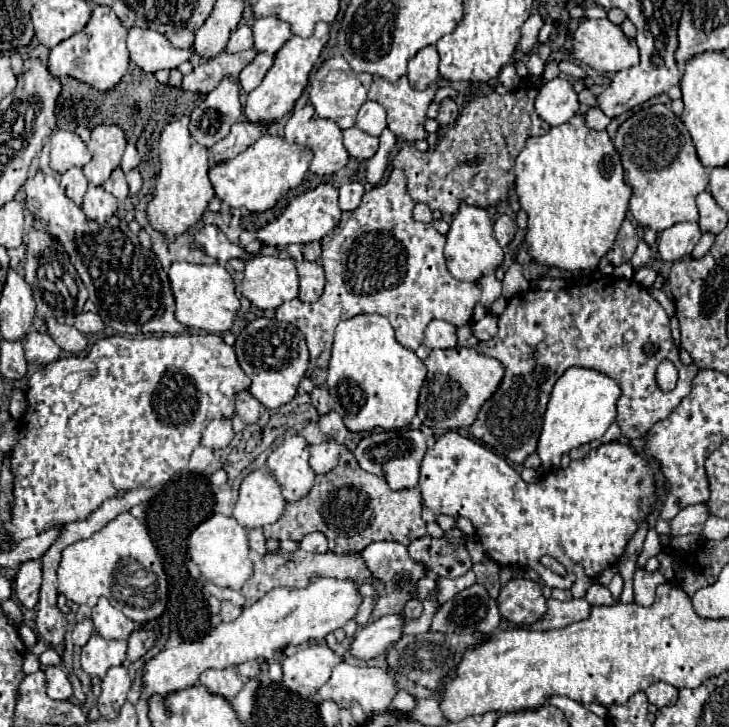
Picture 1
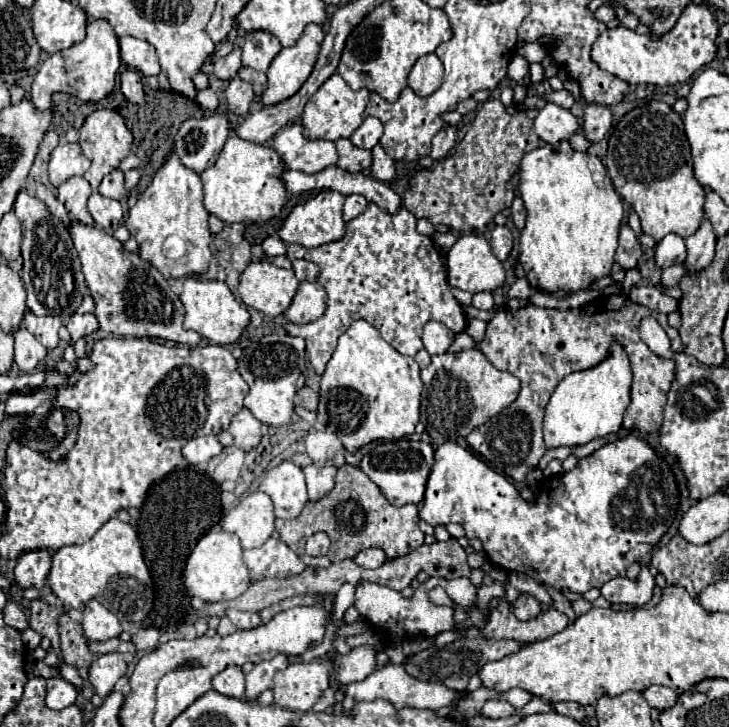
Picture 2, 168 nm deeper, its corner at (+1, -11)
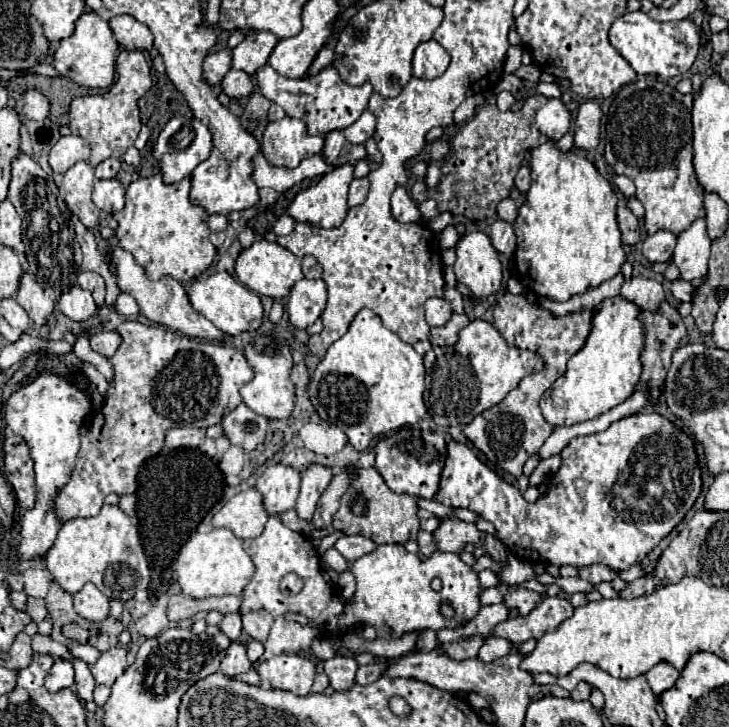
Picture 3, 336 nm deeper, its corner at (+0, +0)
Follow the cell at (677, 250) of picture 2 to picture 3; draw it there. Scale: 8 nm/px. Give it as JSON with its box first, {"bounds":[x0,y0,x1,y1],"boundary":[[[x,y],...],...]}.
{"bounds":[642,230,676,262],"boundary":[[[662,230],[654,236],[648,236],[642,244],[642,254],[650,262],[668,262],[672,258],[672,252],[676,248],[676,234]]]}

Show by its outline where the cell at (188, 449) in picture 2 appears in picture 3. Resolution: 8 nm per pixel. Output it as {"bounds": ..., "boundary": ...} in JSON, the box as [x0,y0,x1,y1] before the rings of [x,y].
{"bounds":[166,428,206,448],"boundary":[[[172,428],[166,434],[166,446],[176,448],[200,448],[206,440],[206,430],[202,428]]]}

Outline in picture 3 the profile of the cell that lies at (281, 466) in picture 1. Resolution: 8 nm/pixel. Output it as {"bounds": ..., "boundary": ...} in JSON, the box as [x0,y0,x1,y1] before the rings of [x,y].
{"bounds":[256,464,302,514],"boundary":[[[272,464],[268,466],[256,482],[256,488],[264,496],[264,506],[268,514],[280,514],[296,506],[298,488],[302,474],[288,464]]]}

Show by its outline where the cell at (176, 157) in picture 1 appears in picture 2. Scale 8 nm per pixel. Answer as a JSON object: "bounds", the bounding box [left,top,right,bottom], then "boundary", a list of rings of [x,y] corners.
{"bounds":[125,153,211,279],"boundary":[[[171,153],[153,177],[151,185],[129,209],[125,225],[139,245],[141,259],[159,269],[167,279],[181,279],[187,275],[205,273],[209,269],[211,231],[207,227],[207,219],[209,213],[203,207],[203,185],[199,175],[187,167],[181,167],[177,155]]]}

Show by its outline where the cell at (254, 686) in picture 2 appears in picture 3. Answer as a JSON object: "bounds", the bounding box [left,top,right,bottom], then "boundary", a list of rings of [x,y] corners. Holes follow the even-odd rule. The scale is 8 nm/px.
{"bounds":[240,516,482,664],"boundary":[[[270,516],[264,532],[258,536],[258,538],[252,538],[252,540],[246,540],[244,542],[244,550],[250,554],[254,566],[256,566],[256,572],[250,580],[250,584],[244,588],[244,600],[242,600],[242,606],[240,606],[240,612],[248,612],[248,610],[258,610],[258,608],[264,608],[268,610],[276,620],[274,620],[274,626],[268,634],[268,640],[264,642],[264,654],[262,658],[256,662],[256,664],[262,664],[262,660],[270,660],[270,656],[278,654],[278,652],[300,652],[300,650],[306,650],[310,648],[310,642],[314,636],[320,636],[320,634],[326,634],[326,628],[328,632],[332,634],[340,634],[340,632],[348,632],[352,630],[356,624],[370,624],[376,628],[378,632],[378,638],[386,638],[386,640],[392,640],[392,638],[400,638],[402,634],[406,632],[420,632],[420,630],[442,630],[442,628],[454,628],[458,622],[462,620],[472,620],[478,610],[480,610],[480,594],[482,594],[482,586],[480,586],[480,580],[478,580],[478,572],[472,570],[472,566],[464,564],[460,560],[458,554],[448,554],[448,552],[434,552],[430,558],[422,560],[420,562],[420,556],[418,554],[410,554],[406,552],[406,548],[402,544],[382,544],[378,546],[374,552],[358,558],[354,564],[352,564],[352,572],[356,576],[356,594],[350,602],[342,602],[338,594],[332,592],[332,588],[324,582],[322,578],[322,570],[320,570],[320,556],[318,552],[310,546],[310,540],[298,532],[292,532],[290,528],[286,528],[278,516]],[[278,570],[292,570],[294,574],[298,574],[302,580],[304,580],[304,588],[294,594],[294,596],[286,596],[278,590]],[[432,578],[440,578],[442,580],[442,590],[440,592],[434,592],[430,588],[430,582]],[[442,604],[448,604],[454,608],[454,616],[452,618],[446,618],[442,612],[440,612],[440,606]],[[286,612],[300,612],[304,614],[306,618],[314,620],[318,626],[316,628],[310,628],[310,626],[302,626],[298,622],[288,622],[284,620],[284,614]]]}

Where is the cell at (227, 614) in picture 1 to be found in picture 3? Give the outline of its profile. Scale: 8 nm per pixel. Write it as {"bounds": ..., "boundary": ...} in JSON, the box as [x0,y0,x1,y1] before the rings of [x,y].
{"bounds":[220,612,242,638],"boundary":[[[230,612],[224,614],[224,620],[220,622],[220,630],[228,636],[228,638],[238,638],[242,634],[242,622],[240,622],[240,614],[238,612]]]}

